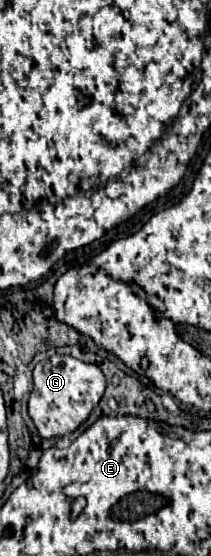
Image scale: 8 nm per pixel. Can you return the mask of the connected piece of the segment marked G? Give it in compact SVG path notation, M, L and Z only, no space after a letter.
M53 354L33 368L33 392L28 399L28 414L41 438L65 436L75 432L99 404L105 392L105 376L97 364L85 364L73 356Z

